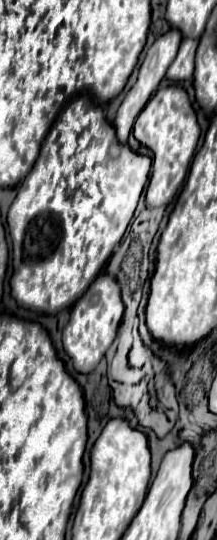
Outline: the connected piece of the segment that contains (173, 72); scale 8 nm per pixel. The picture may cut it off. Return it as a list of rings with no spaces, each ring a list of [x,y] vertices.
[[[182,38],[178,56],[174,58],[174,62],[170,64],[170,68],[168,68],[168,72],[166,72],[166,78],[168,78],[170,82],[180,82],[180,80],[188,80],[188,78],[192,78],[196,46],[198,46],[198,40]]]

